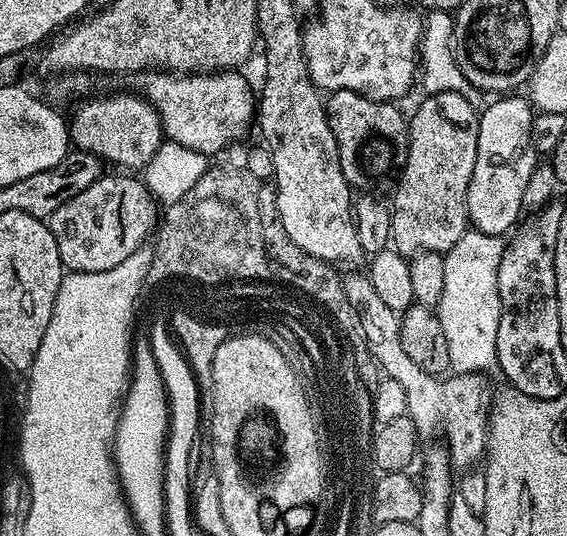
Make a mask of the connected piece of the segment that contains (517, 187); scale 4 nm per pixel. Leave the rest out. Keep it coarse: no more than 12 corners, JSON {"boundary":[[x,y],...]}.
{"boundary":[[525,96],[481,110],[469,224],[509,234],[540,163]]}

